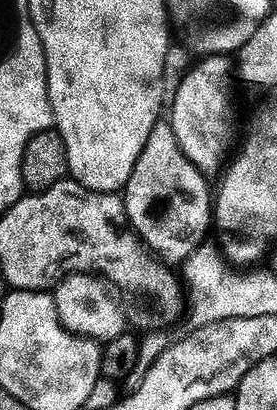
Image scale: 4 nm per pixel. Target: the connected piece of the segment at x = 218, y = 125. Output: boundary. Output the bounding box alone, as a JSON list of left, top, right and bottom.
[170,55,238,177]

